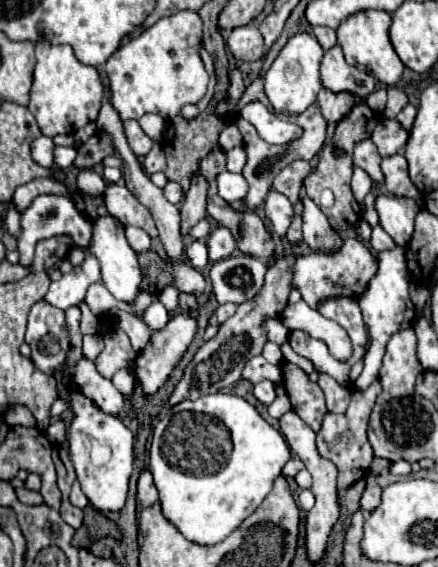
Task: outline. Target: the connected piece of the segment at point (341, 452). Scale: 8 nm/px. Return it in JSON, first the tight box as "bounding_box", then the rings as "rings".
{"bounding_box":[318,380,382,490],"rings":[[[378,380],[372,382],[366,390],[354,390],[348,410],[344,414],[326,414],[322,428],[318,432],[318,450],[324,458],[330,458],[338,466],[338,488],[342,490],[352,486],[354,480],[368,476],[368,468],[370,468],[374,454],[370,452],[366,430],[368,430],[370,412],[380,392],[382,392],[382,384]]]}

